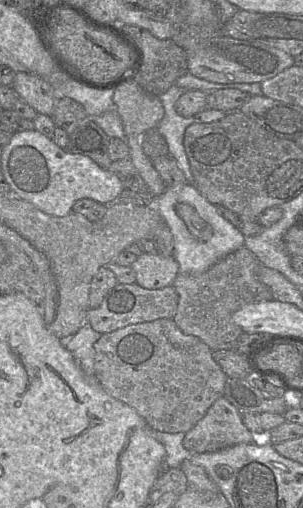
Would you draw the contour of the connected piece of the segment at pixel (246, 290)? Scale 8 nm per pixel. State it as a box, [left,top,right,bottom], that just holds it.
[172,246,273,351]

